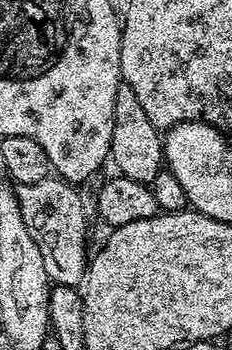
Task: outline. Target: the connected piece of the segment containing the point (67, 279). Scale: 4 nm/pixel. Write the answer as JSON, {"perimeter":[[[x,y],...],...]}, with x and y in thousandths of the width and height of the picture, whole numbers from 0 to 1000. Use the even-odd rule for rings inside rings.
{"perimeter":[[[216,500],[168,523],[69,531],[82,594],[134,680],[185,729],[190,771],[216,806],[246,820],[332,820],[366,800],[375,720],[366,723],[366,646],[353,583],[328,537],[293,517]]]}

